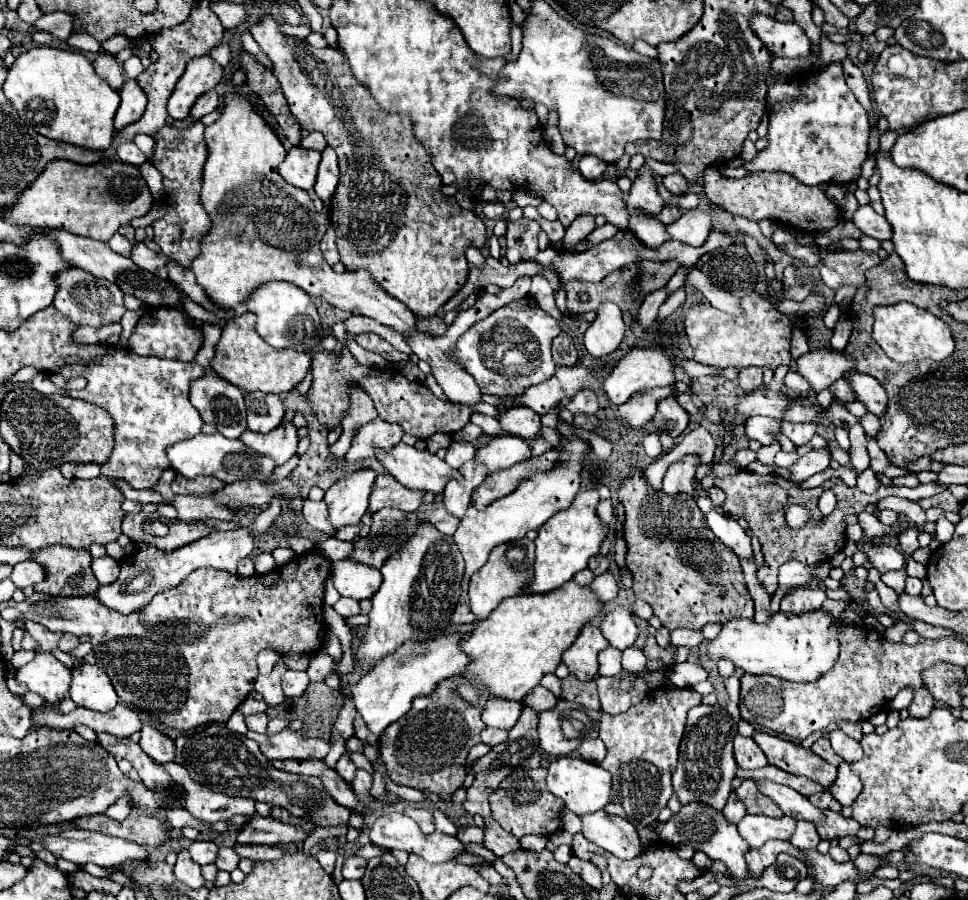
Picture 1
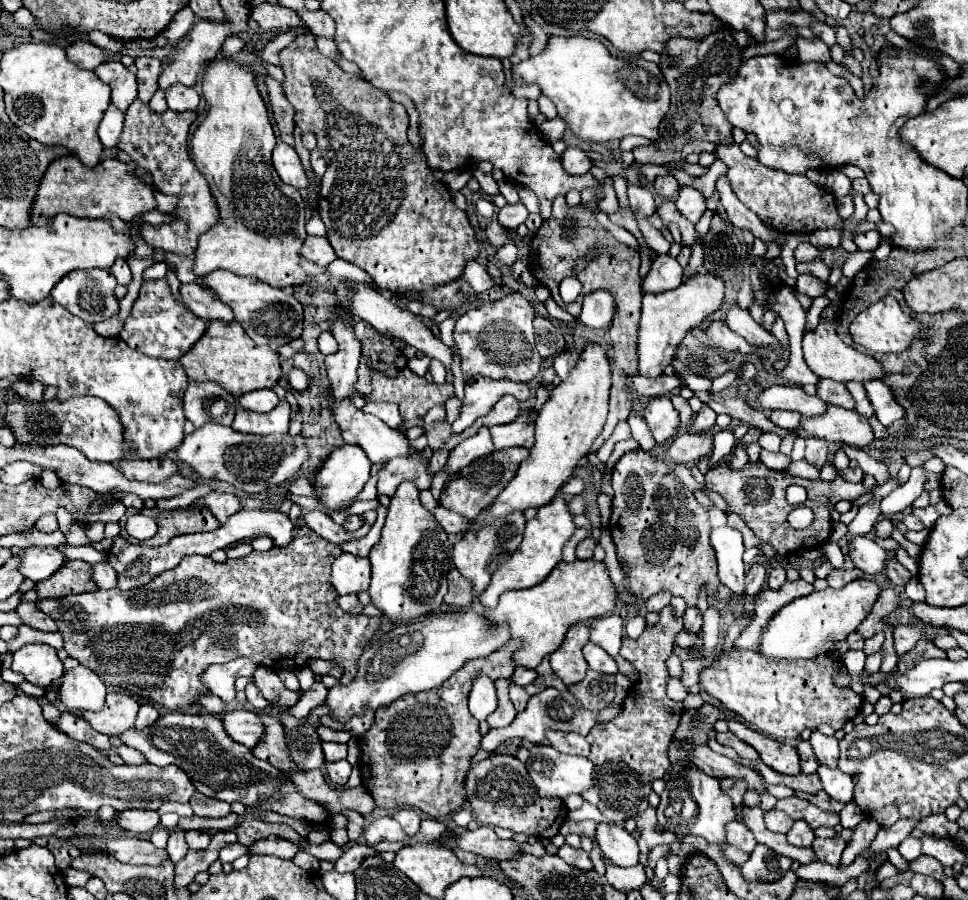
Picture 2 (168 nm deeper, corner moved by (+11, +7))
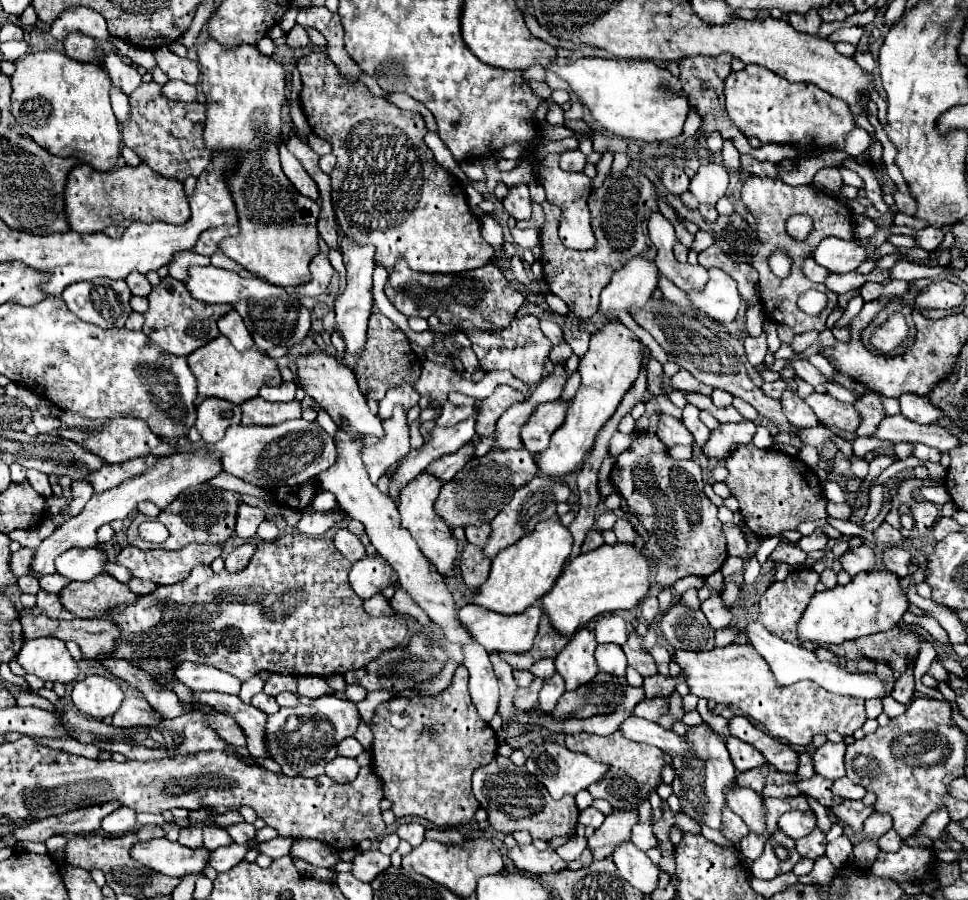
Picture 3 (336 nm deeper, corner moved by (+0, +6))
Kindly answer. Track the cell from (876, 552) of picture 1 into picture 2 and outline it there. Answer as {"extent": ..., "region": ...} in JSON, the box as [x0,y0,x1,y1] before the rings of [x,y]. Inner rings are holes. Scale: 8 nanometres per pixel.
{"extent":[850,536,886,576],"region":[[[856,536],[850,540],[850,558],[856,568],[870,576],[882,572],[886,566],[886,550],[868,536]]]}

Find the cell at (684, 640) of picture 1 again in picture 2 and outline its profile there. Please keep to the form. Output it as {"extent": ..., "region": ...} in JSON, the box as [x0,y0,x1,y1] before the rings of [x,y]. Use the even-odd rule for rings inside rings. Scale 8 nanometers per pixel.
{"extent":[684,608,702,634],"region":[[[688,608],[684,612],[684,630],[688,630],[690,634],[700,634],[700,630],[702,630],[702,614],[698,612],[698,608]]]}

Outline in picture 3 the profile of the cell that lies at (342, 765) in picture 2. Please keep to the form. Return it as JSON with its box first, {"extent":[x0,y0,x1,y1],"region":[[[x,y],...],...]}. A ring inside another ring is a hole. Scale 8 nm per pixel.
{"extent":[325,757,357,783],"region":[[[335,757],[331,763],[325,765],[325,775],[337,783],[351,783],[357,777],[357,771],[357,761],[349,757]]]}

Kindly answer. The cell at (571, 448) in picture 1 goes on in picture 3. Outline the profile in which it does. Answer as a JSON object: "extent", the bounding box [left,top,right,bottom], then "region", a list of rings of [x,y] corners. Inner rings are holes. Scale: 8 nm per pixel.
{"extent":[539,321,645,479],"region":[[[611,321],[601,331],[591,335],[589,351],[585,353],[585,357],[581,357],[579,363],[579,371],[583,377],[581,387],[569,407],[565,423],[551,435],[551,445],[541,453],[539,475],[559,479],[575,471],[583,463],[585,455],[595,443],[599,429],[615,413],[621,397],[625,395],[625,389],[629,389],[629,385],[633,385],[633,381],[637,379],[637,373],[643,367],[643,353],[645,347],[641,345],[641,341],[619,321]]]}

